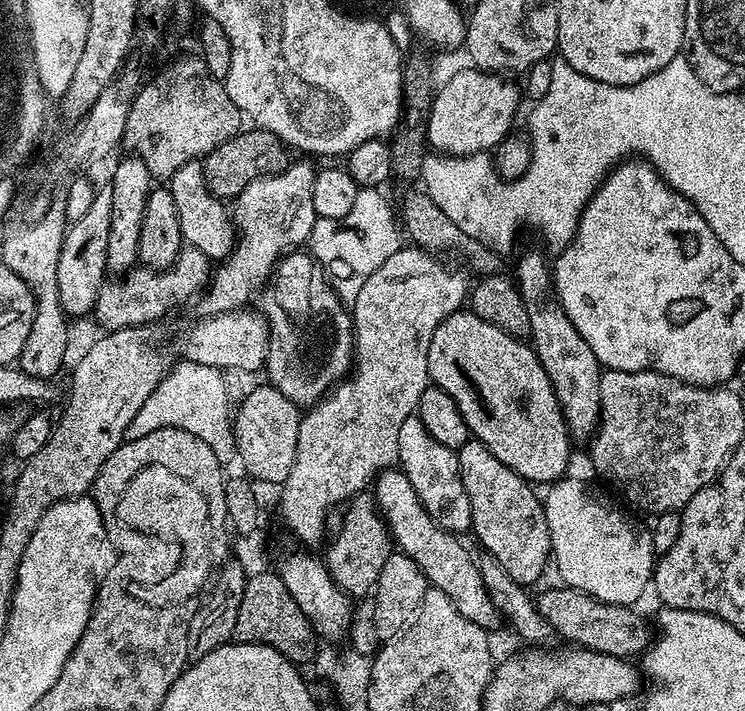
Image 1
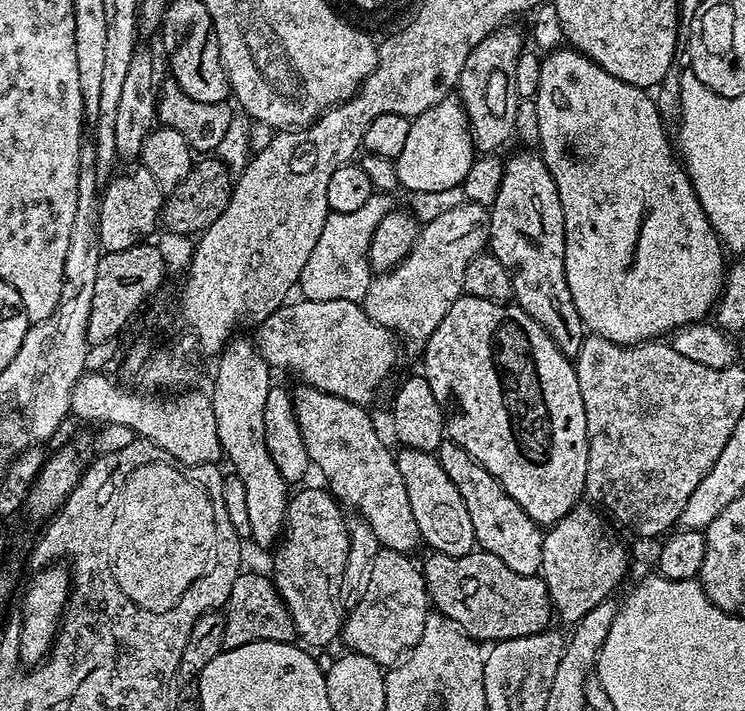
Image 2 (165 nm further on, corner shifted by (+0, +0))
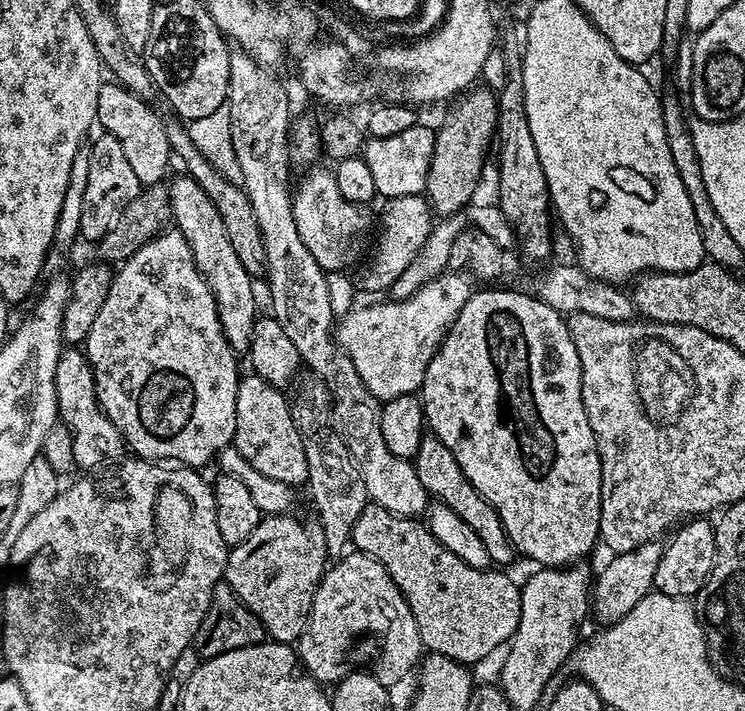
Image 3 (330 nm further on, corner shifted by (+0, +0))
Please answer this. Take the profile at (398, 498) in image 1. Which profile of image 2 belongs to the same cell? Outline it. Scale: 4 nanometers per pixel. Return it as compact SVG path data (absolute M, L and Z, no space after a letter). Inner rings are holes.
M301 383L296 387L300 388L291 389L292 405L311 467L315 471L317 468L328 479L327 487L337 500L349 509L352 507L357 512L355 515L369 524L381 548L415 553L422 541L418 522L414 522L414 510L410 510L410 498L406 498L406 482L402 482L402 474L398 474L393 449L388 449L383 438L376 433L368 417L369 409L311 388L309 384Z

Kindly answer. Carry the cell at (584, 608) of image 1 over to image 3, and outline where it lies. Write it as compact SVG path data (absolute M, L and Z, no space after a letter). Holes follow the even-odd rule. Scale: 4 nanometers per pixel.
M368 502L358 515L358 520L354 522L350 544L355 551L364 552L382 562L382 566L386 566L390 578L394 578L398 590L406 598L410 614L414 614L420 643L429 653L445 656L465 666L473 666L472 664L479 660L486 659L495 648L503 649L516 635L522 610L521 585L515 584L504 573L507 571L466 566L466 562L462 562L458 554L450 554L450 550L446 550L446 546L442 546L442 542L438 542L430 529L419 519L399 516L382 506Z

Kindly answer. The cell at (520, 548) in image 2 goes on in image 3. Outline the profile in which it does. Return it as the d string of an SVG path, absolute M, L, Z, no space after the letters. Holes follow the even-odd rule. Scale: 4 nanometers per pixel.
M426 434L422 438L422 446L418 446L414 463L418 478L422 486L426 486L429 497L433 501L450 506L450 510L454 510L454 514L458 514L458 518L462 518L462 522L466 522L466 526L470 526L470 530L474 530L474 534L482 538L486 554L490 554L493 565L508 566L504 564L511 562L514 549L502 526L502 518L498 518L494 506L490 506L490 502L486 502L486 498L482 498L482 494L478 494L474 486L470 486L470 478L466 478L466 474L462 474L462 466L458 466L458 458L454 458L454 454L450 454L450 450L442 446L437 436Z

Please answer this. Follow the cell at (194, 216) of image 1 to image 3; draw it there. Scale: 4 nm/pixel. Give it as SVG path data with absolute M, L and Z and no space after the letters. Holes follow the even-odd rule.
M115 82L101 83L98 90L96 120L104 127L101 129L107 135L118 138L122 151L126 154L126 162L130 162L134 175L142 186L161 183L165 179L163 176L169 175L168 160L173 159L172 147L166 138L165 119L148 103L145 97L135 96Z

